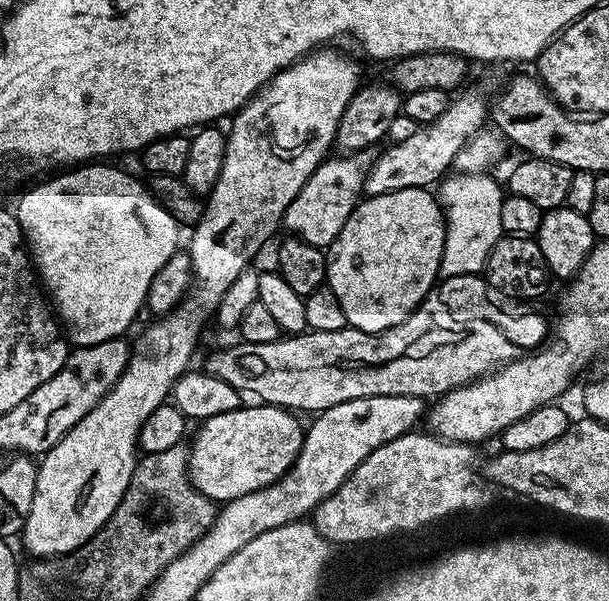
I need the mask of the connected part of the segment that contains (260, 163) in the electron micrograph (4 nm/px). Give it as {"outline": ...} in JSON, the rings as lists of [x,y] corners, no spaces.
{"outline":[[[332,46],[321,47],[315,52],[309,52],[304,59],[296,61],[296,63],[291,64],[290,67],[284,68],[277,76],[273,76],[239,112],[231,117],[230,123],[232,123],[232,129],[227,129],[226,132],[228,141],[226,142],[226,154],[222,162],[222,174],[218,178],[214,190],[208,193],[204,206],[204,216],[191,229],[192,241],[186,245],[186,251],[192,260],[192,279],[194,281],[190,289],[190,299],[185,298],[181,300],[171,312],[159,317],[159,319],[147,325],[147,327],[141,331],[144,333],[137,338],[136,344],[134,340],[134,343],[131,345],[126,370],[122,370],[122,374],[114,387],[101,398],[98,402],[98,406],[94,406],[94,410],[90,410],[90,414],[86,414],[86,418],[79,420],[49,452],[43,453],[42,459],[39,461],[36,469],[34,502],[30,502],[30,514],[26,518],[26,526],[22,533],[24,548],[29,552],[29,557],[47,558],[49,556],[65,556],[67,552],[72,552],[75,548],[81,548],[114,514],[115,508],[122,502],[122,498],[130,486],[131,475],[134,474],[134,468],[138,459],[138,441],[140,439],[142,426],[150,418],[150,414],[154,414],[154,410],[158,410],[158,406],[162,406],[169,399],[172,393],[172,387],[176,385],[176,379],[189,371],[191,364],[188,363],[191,362],[192,355],[196,352],[196,343],[200,340],[200,331],[203,330],[204,323],[206,323],[207,320],[209,323],[209,313],[215,309],[216,304],[222,298],[222,294],[226,294],[226,289],[230,286],[230,282],[234,282],[234,278],[238,278],[238,274],[244,272],[244,269],[253,263],[252,259],[259,254],[260,247],[275,234],[276,227],[278,229],[281,227],[284,211],[290,206],[290,202],[294,202],[294,198],[298,198],[298,194],[302,190],[302,186],[306,186],[310,174],[314,174],[316,167],[318,167],[319,164],[323,164],[329,153],[333,151],[336,143],[336,135],[338,134],[338,122],[342,118],[342,114],[346,110],[350,98],[354,98],[354,94],[362,86],[359,66],[356,65],[346,53],[335,52],[334,49],[335,47]]]}

